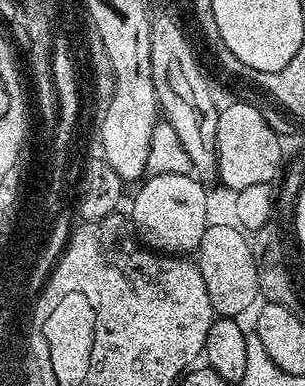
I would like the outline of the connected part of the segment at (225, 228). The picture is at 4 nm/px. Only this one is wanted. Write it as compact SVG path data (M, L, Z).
M210 223L205 228L203 239L195 251L195 264L203 275L203 283L207 283L207 295L214 314L237 319L242 316L240 313L247 312L249 308L252 310L258 304L259 290L250 238L236 224L228 224Z

